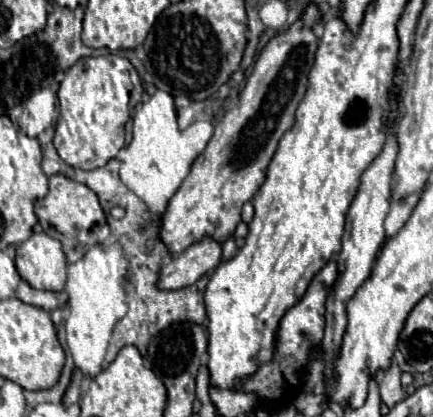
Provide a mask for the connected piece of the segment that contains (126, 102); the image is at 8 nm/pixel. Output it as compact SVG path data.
M109 53L81 59L65 71L65 79L59 87L61 117L53 139L65 163L79 169L97 169L117 157L119 149L125 145L125 123L131 115L129 95L133 91L133 69L135 67L125 57Z

